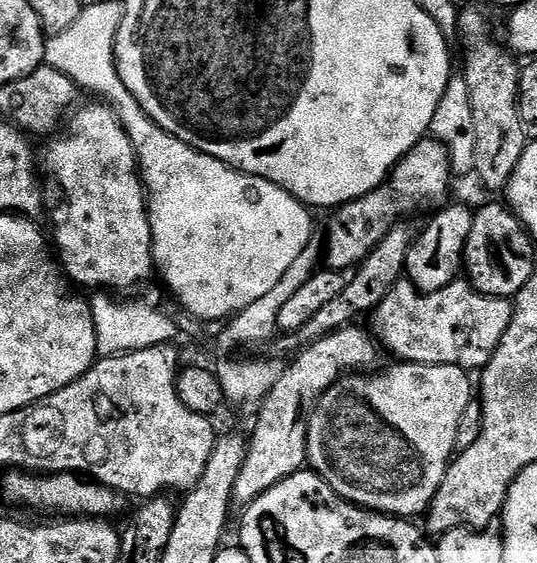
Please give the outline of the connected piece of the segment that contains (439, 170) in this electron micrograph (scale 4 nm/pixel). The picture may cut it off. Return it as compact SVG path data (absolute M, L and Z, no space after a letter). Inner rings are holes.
M434 139L418 141L395 164L386 183L361 199L350 201L348 205L340 205L330 214L327 245L325 241L326 268L348 271L347 269L354 270L362 265L363 260L379 246L381 239L385 239L385 235L389 235L391 229L407 219L403 217L421 212L426 205L438 206L446 202L447 192L451 189L451 177L453 178L451 152L443 146L442 141Z

